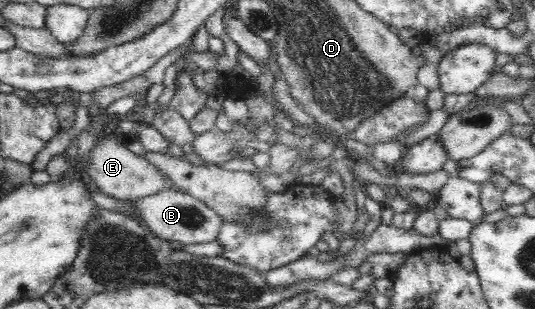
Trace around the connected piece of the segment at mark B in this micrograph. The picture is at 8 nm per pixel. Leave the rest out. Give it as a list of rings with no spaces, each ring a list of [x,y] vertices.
[[[166,187],[156,195],[137,200],[137,208],[142,224],[147,225],[146,228],[152,232],[152,235],[168,242],[176,240],[185,246],[216,241],[223,224],[223,219],[205,202],[178,188]]]

